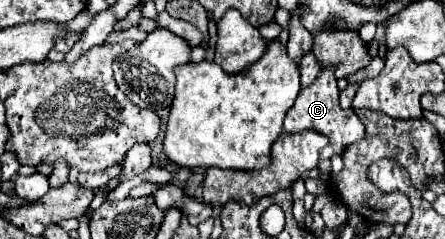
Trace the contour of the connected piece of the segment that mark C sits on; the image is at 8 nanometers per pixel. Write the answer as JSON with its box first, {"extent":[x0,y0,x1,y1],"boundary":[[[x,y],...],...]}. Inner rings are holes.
{"extent":[284,69,364,159],"boundary":[[[324,69],[320,71],[318,79],[300,91],[294,107],[288,111],[286,119],[284,119],[284,131],[286,133],[300,133],[300,131],[318,131],[324,133],[330,143],[328,147],[324,147],[324,157],[330,159],[334,155],[342,155],[344,149],[356,141],[360,141],[364,137],[364,125],[358,119],[358,115],[352,109],[342,109],[338,105],[338,85],[336,85],[336,77],[334,77],[334,69]]]}

